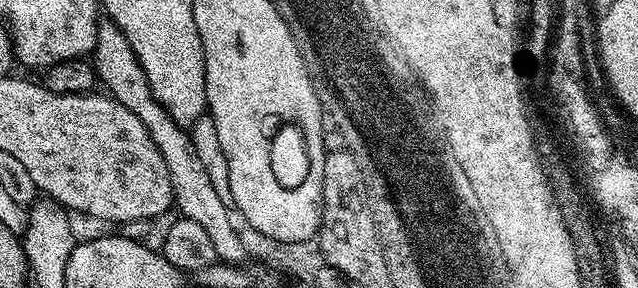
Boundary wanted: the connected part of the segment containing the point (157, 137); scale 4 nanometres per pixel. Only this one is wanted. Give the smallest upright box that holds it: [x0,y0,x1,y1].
[93,22,247,264]

